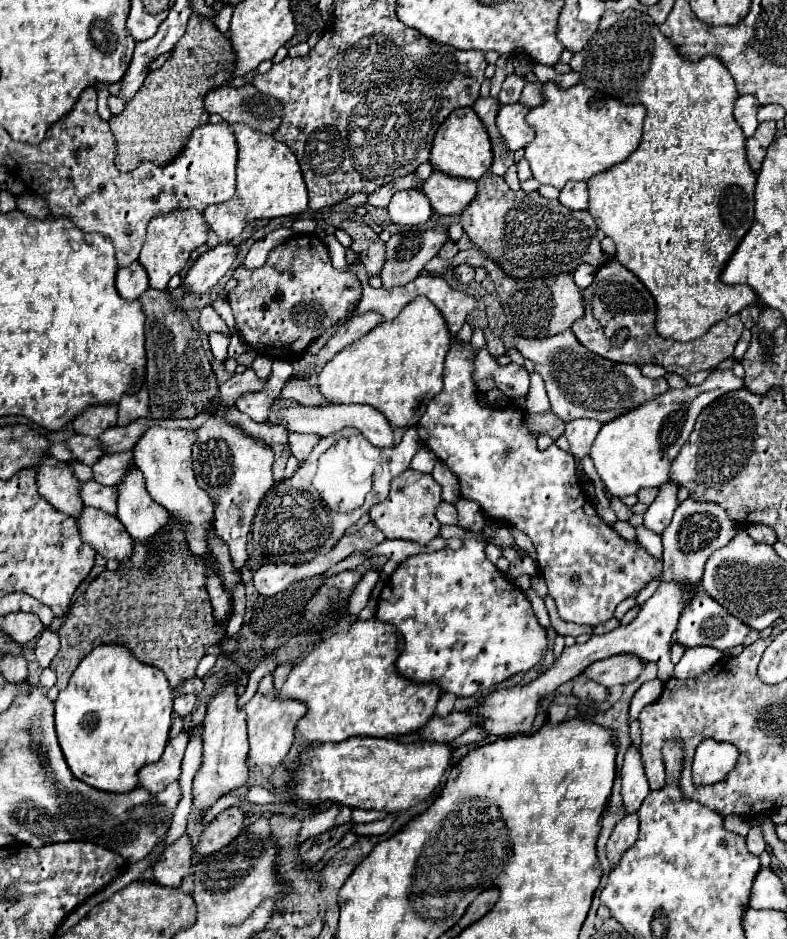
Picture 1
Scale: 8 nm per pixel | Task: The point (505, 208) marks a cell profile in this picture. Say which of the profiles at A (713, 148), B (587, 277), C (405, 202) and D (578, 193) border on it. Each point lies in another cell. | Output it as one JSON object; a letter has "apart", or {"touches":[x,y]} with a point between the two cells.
{"A":{"touches":[593,219]},"B":{"touches":[587,263]},"C":"apart","D":{"touches":[569,208]}}

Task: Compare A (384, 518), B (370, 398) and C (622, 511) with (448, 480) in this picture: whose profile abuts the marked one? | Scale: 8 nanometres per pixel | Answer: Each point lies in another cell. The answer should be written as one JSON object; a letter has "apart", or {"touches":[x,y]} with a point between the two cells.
{"A":{"touches":[438,484]},"B":"apart","C":"apart"}

